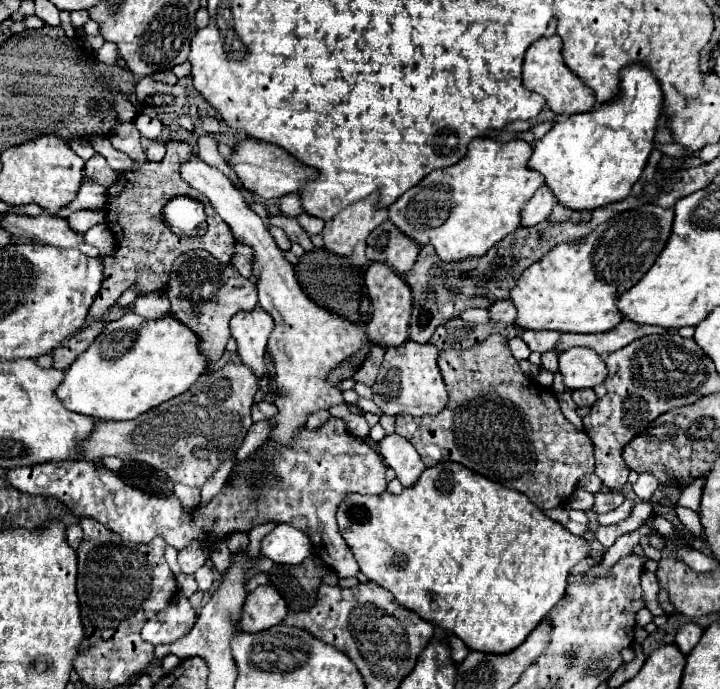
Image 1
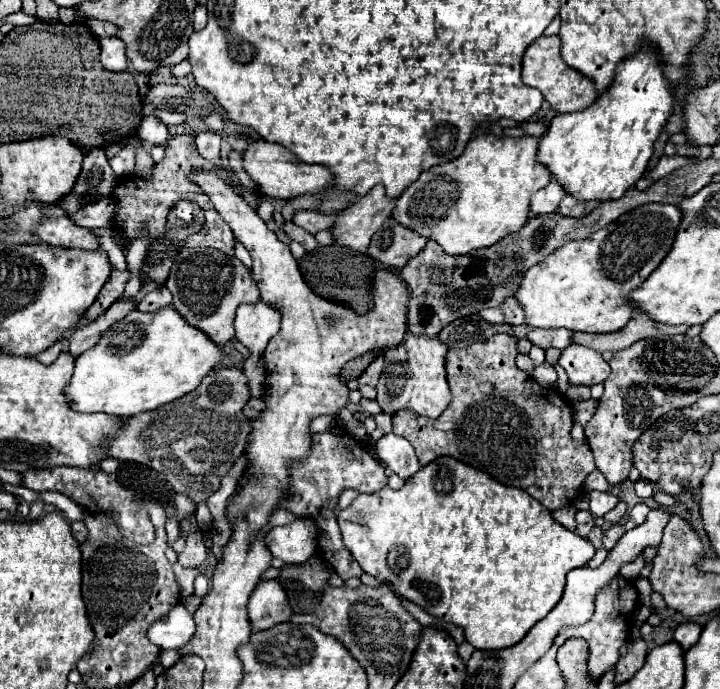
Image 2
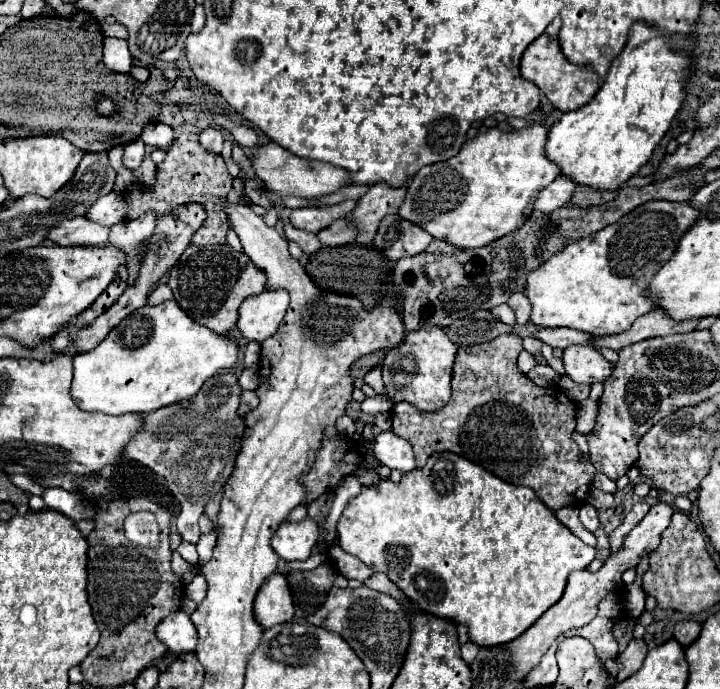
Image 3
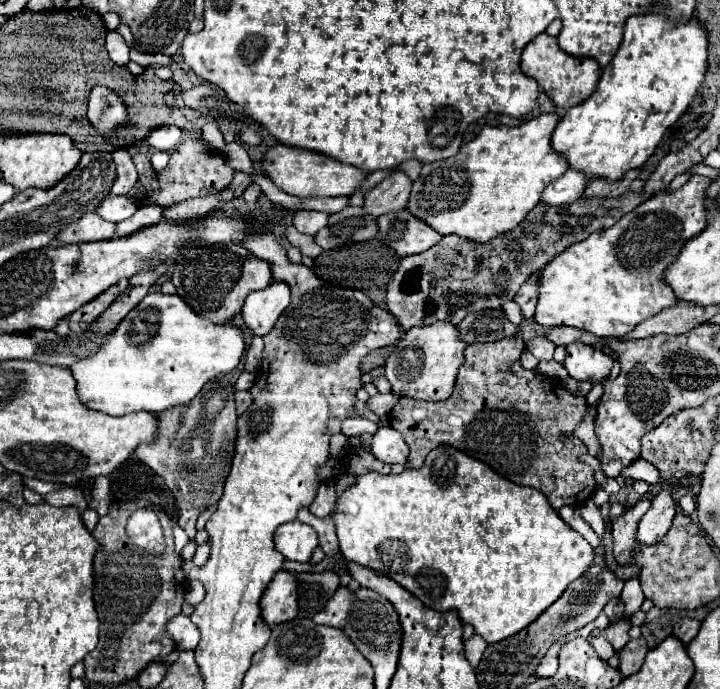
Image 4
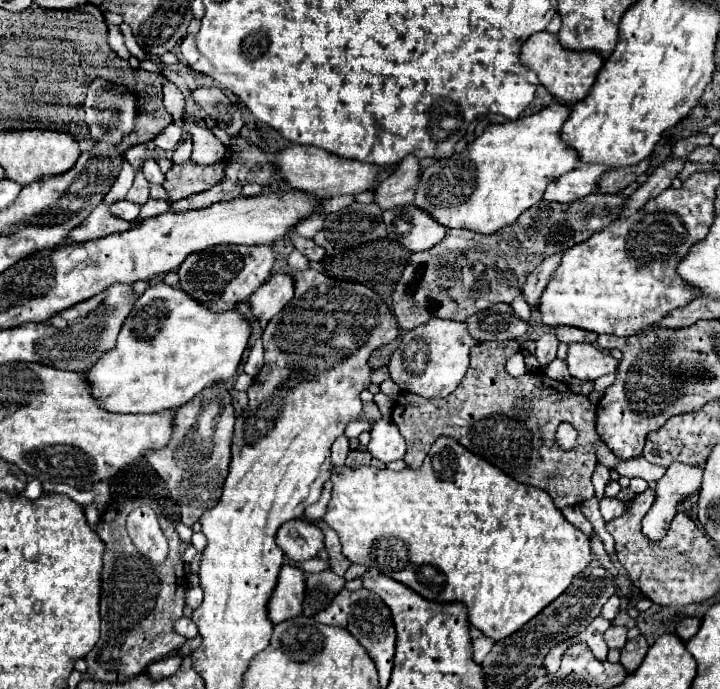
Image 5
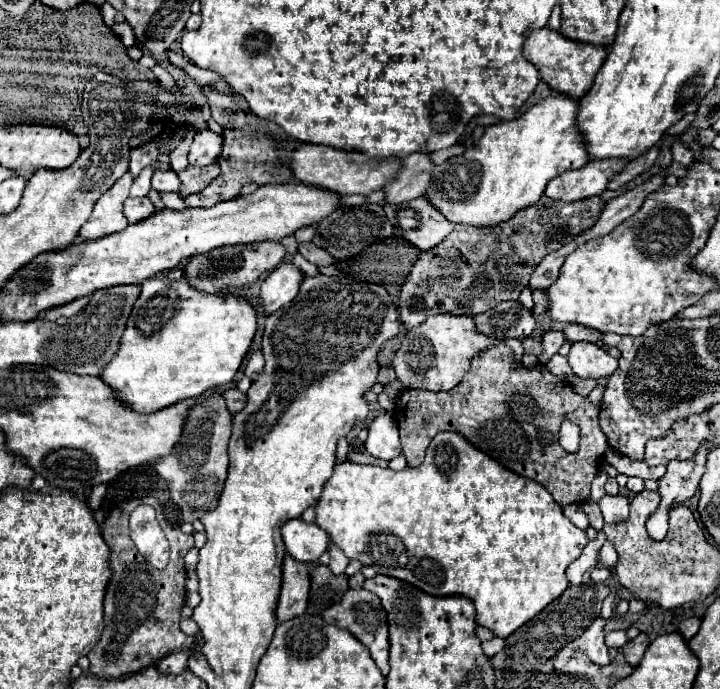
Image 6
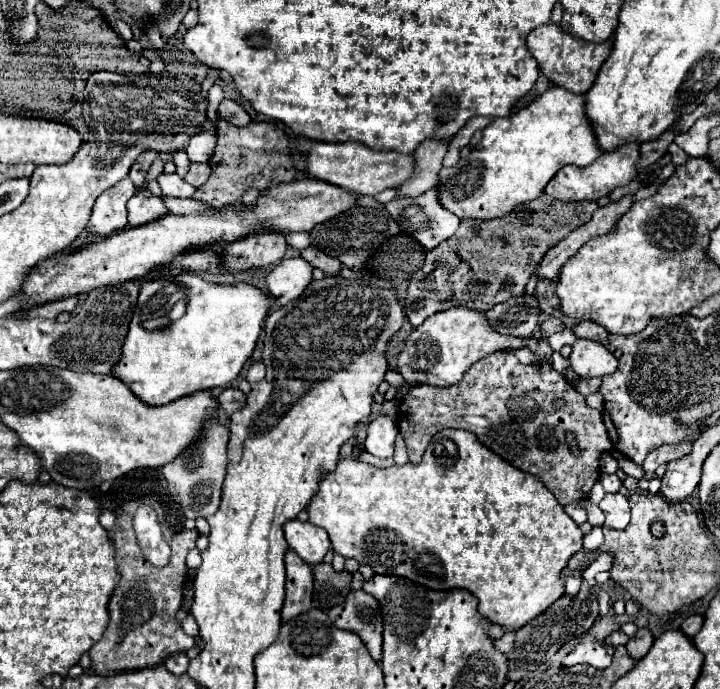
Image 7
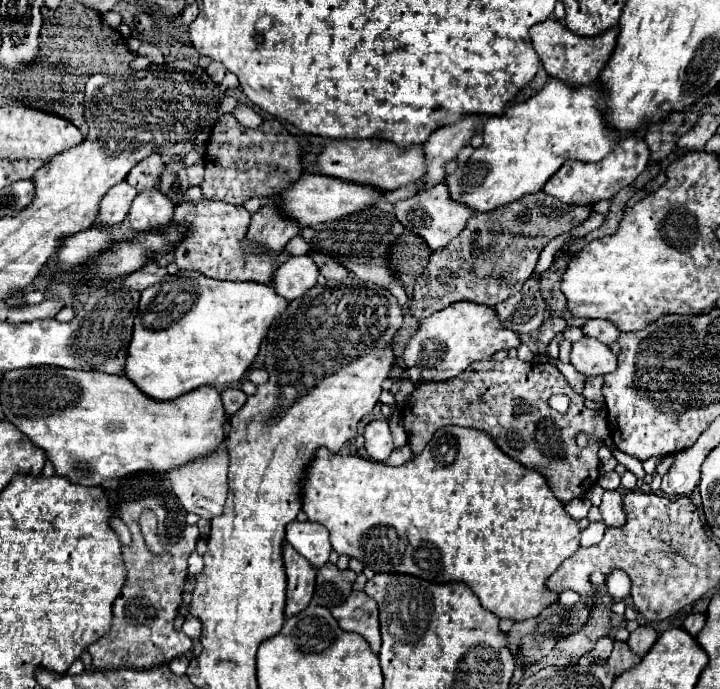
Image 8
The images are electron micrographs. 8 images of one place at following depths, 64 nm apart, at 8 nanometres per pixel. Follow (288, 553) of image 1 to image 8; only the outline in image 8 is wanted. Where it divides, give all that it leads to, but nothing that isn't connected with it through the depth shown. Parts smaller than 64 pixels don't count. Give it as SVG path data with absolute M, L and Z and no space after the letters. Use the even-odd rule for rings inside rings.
M290 522L286 526L286 542L300 552L314 568L320 568L328 562L332 552L330 534L322 524L316 522Z

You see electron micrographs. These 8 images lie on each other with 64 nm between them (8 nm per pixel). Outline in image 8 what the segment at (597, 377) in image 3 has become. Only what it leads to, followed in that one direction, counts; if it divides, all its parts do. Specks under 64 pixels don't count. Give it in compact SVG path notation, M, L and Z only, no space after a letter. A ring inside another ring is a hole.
M590 336L572 344L570 362L584 376L604 376L616 370L616 354L606 344Z

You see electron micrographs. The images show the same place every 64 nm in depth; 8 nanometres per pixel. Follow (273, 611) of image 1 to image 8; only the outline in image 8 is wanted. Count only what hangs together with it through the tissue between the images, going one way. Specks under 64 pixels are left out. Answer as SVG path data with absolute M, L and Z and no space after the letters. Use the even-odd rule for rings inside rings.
M290 544L282 546L282 560L284 560L286 578L288 578L286 618L290 618L310 604L312 594L314 594L314 584L316 584L314 582L316 570Z

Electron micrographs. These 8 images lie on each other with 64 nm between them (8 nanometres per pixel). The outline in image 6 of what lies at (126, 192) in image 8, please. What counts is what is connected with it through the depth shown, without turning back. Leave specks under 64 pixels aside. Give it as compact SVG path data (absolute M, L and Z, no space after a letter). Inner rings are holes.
M126 172L108 192L104 192L88 222L80 228L80 236L86 240L96 240L102 236L108 236L112 232L120 232L128 226L128 220L124 216L124 200L130 196L132 176Z

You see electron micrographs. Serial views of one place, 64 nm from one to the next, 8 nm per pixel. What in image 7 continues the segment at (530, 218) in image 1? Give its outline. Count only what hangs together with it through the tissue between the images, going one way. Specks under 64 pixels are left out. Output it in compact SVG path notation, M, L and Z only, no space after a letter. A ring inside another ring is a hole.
M622 144L616 150L604 152L604 156L600 156L600 160L592 162L590 166L574 166L568 164L564 168L560 168L560 172L556 172L556 176L546 184L546 194L562 200L562 202L580 202L580 200L598 200L602 196L608 196L612 190L616 190L618 186L626 186L636 178L638 172L638 160L640 160L640 144Z

